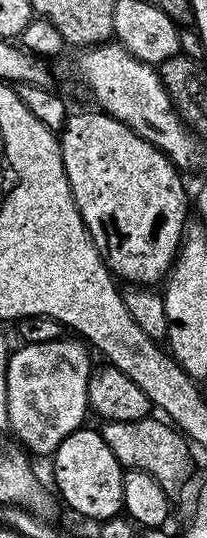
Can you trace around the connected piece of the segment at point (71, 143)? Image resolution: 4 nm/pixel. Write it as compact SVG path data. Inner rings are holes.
M93 110L71 114L60 132L62 160L74 194L74 204L78 206L82 224L89 229L111 275L119 280L127 279L125 282L130 285L161 284L174 266L174 258L188 226L183 176L160 148L144 141L144 137L128 129L128 125L101 110Z

